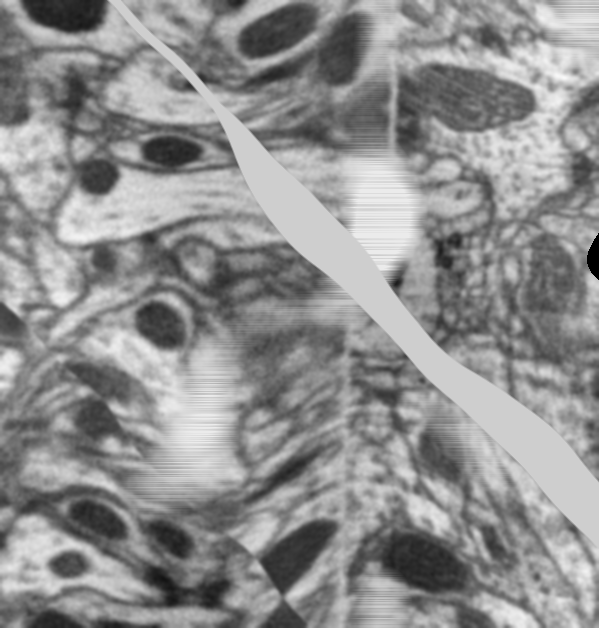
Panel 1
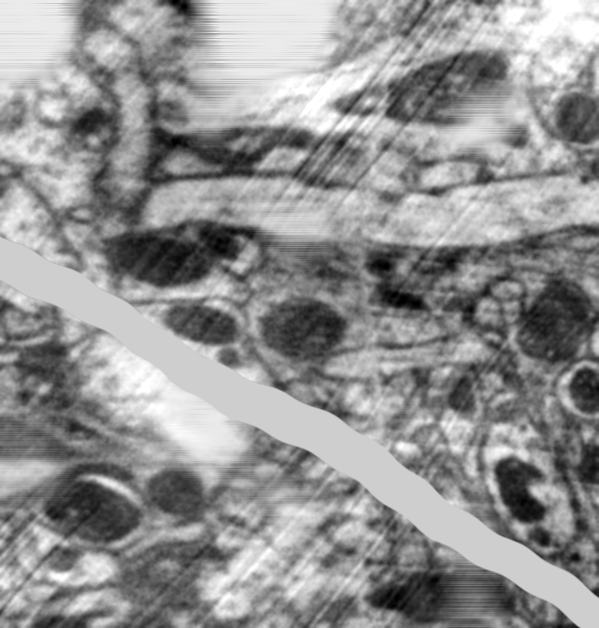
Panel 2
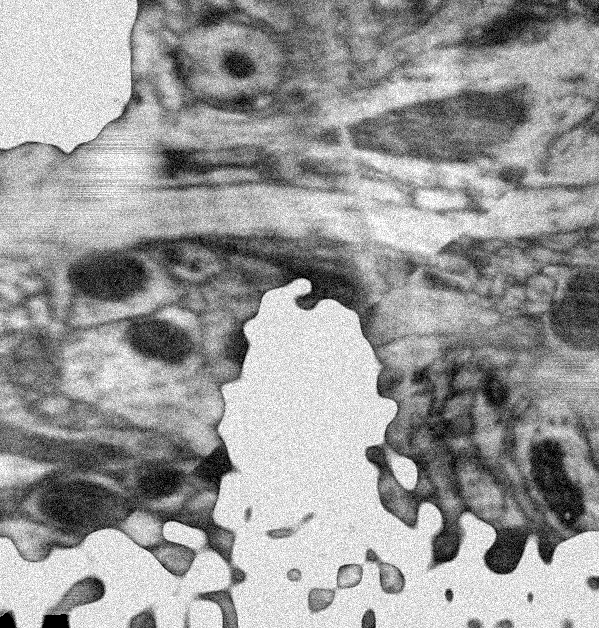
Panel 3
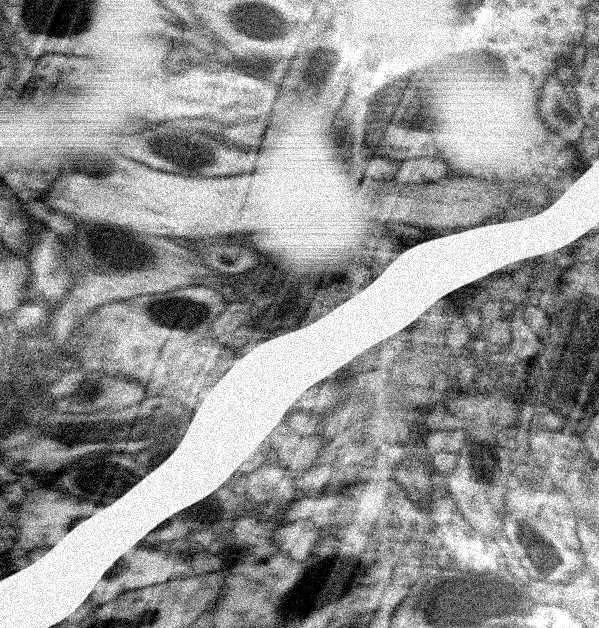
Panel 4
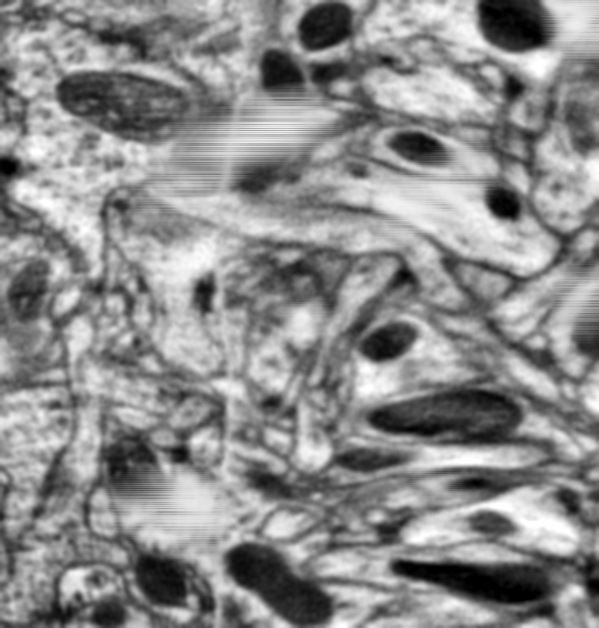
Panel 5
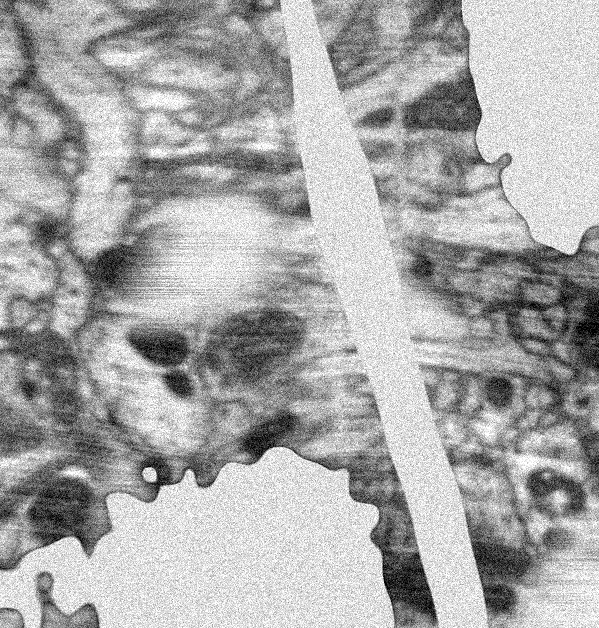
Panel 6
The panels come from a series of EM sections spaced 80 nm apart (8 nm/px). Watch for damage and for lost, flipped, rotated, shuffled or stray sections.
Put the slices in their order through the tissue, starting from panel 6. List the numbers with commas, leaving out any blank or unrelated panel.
6, 2, 3, 4, 1, 5

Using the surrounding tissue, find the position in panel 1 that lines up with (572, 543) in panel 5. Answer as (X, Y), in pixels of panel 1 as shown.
(6, 584)

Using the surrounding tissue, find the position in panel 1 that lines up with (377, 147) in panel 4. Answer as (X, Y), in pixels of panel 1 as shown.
(410, 134)

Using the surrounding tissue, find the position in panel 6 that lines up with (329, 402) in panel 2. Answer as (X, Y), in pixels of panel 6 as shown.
(269, 418)

